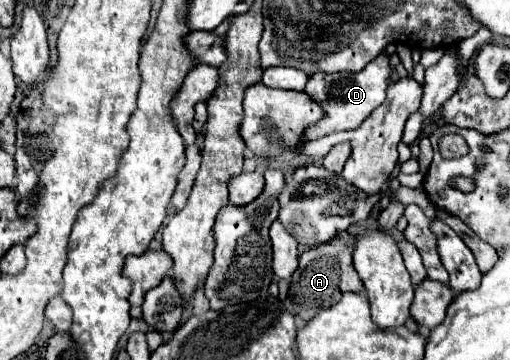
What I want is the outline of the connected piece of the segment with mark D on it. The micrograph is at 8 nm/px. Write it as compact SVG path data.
M379 54L361 72L337 72L337 74L321 74L319 72L319 74L313 74L305 86L305 94L321 106L323 118L319 122L307 126L301 134L301 138L305 142L317 140L327 134L333 134L339 130L353 130L355 126L359 126L377 106L383 104L385 90L389 86L389 76L391 76L391 68L389 68L387 54Z

